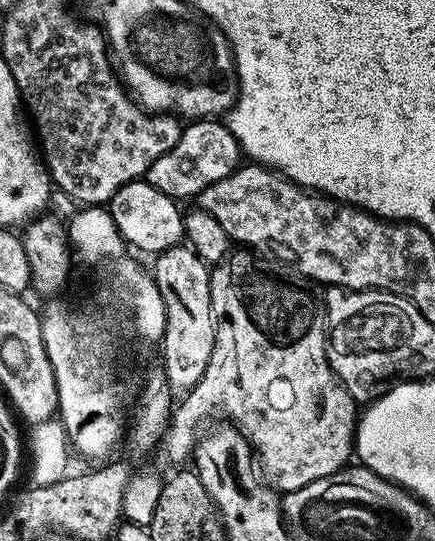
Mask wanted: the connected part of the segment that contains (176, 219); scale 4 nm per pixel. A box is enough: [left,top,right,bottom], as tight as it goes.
[106,180,184,256]

